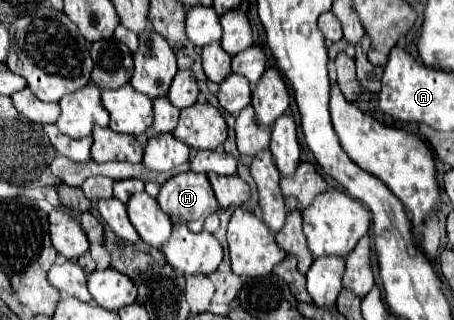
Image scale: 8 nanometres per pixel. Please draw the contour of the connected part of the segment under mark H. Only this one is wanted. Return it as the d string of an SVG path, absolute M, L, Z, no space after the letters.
M193 171L169 179L161 187L157 201L173 223L183 225L189 225L199 217L207 217L217 209L217 199L207 181L207 175Z

